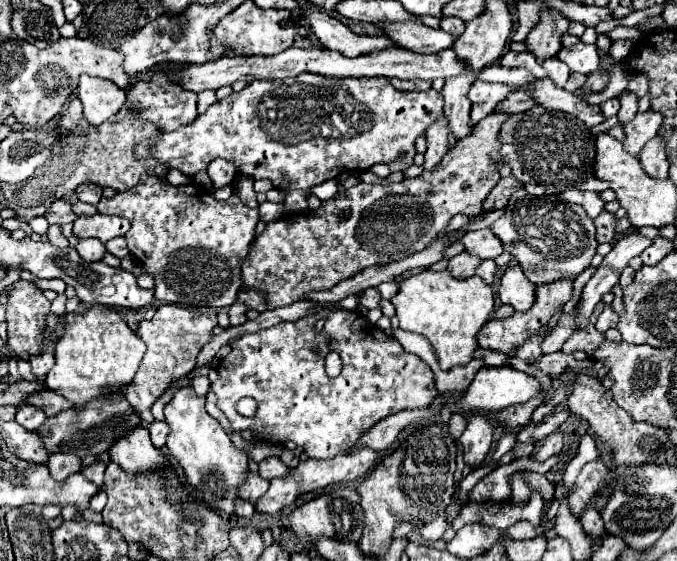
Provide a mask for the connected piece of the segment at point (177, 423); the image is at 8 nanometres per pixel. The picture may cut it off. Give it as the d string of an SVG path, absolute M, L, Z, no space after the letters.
M192 386L180 388L172 396L172 400L164 408L166 422L170 426L170 432L166 438L166 448L168 448L168 454L174 456L178 460L178 464L182 466L188 482L204 494L204 500L212 508L232 514L236 490L238 490L240 482L244 482L244 478L246 478L248 460L246 460L246 452L238 450L230 442L224 428L218 424L218 420L214 420L206 412L204 402L206 402L206 398L196 396Z

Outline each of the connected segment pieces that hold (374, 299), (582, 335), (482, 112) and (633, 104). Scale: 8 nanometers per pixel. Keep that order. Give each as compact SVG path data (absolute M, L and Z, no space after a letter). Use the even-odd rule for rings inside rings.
M368 288L358 294L358 304L364 308L378 308L380 302L380 292L376 288Z
M598 302L598 304L596 304L596 310L594 310L594 314L592 314L592 318L590 318L588 328L586 327L585 331L580 330L574 332L562 347L562 353L572 354L574 350L582 350L582 352L586 352L586 354L590 356L592 350L598 350L598 348L600 348L600 344L604 342L605 337L594 328L594 325L604 308L606 308L604 302Z
M474 80L472 86L470 86L470 92L468 92L468 98L472 102L472 114L470 114L472 126L478 124L488 114L492 114L496 104L500 104L508 94L510 94L508 86Z
M624 92L620 94L620 112L618 112L618 122L620 126L624 126L626 122L630 122L634 116L636 116L636 110L638 110L638 98L630 92Z

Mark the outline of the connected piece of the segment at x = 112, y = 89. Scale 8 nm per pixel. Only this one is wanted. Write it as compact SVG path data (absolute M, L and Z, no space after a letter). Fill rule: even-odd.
M84 74L80 76L78 98L84 106L84 118L92 126L100 126L112 114L116 114L116 110L120 110L120 106L126 102L126 92L110 80L100 80Z

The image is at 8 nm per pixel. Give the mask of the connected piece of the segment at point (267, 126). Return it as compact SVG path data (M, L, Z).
M300 74L296 78L286 78L284 82L250 82L244 90L232 92L228 98L212 104L192 126L162 132L158 138L140 142L140 146L136 146L136 156L154 156L158 162L164 162L188 176L206 170L214 158L224 158L232 162L240 174L254 180L272 180L278 190L312 190L314 186L336 178L344 170L368 170L378 162L388 164L392 172L404 172L414 164L414 140L442 116L444 98L436 90L400 92L384 76L328 78L320 74Z

